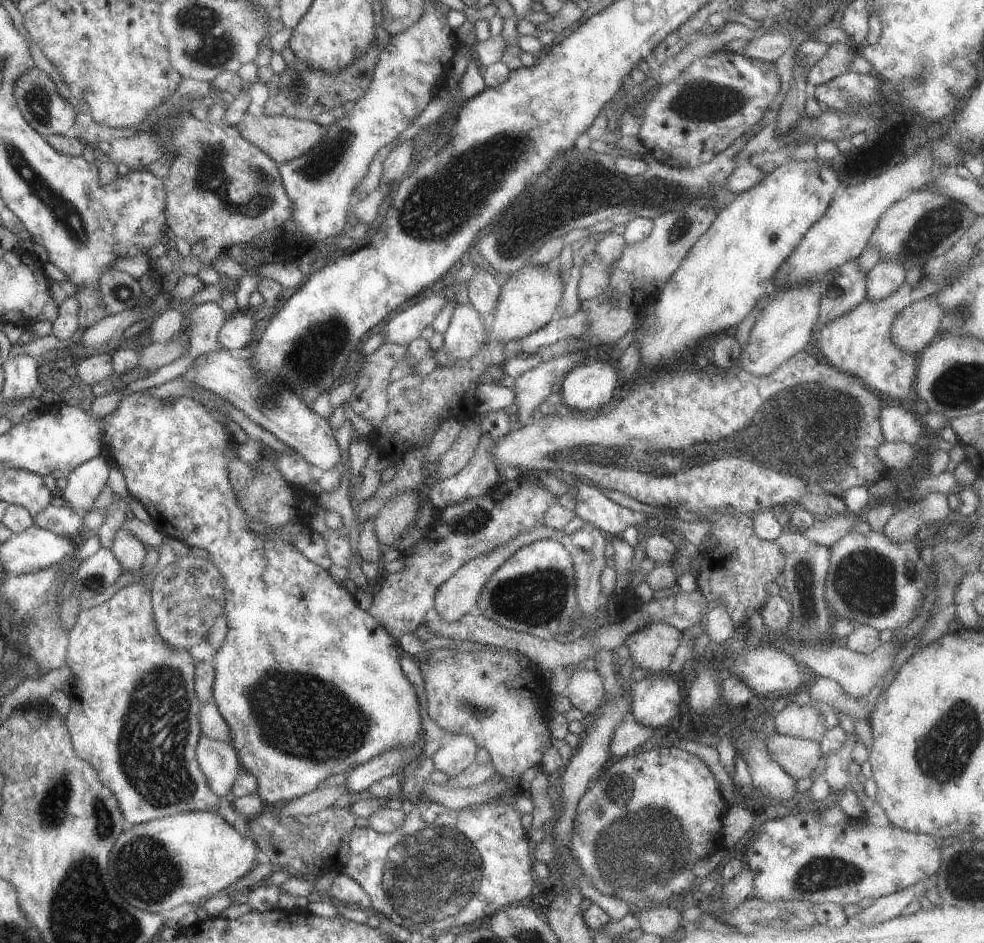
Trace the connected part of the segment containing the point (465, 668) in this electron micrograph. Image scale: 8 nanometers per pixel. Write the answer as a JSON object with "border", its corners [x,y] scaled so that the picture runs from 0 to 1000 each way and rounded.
{"border":[[[454,687],[436,689],[436,698],[432,702],[424,702],[428,710],[434,755],[436,761],[446,770],[460,778],[475,778],[483,783],[483,789],[497,797],[497,804],[503,812],[503,821],[511,825],[527,825],[538,814],[548,814],[552,797],[558,793],[560,778],[556,772],[556,761],[562,755],[562,742],[556,725],[546,717],[544,706],[536,706],[527,710],[527,694],[511,694],[511,691],[464,691]]]}

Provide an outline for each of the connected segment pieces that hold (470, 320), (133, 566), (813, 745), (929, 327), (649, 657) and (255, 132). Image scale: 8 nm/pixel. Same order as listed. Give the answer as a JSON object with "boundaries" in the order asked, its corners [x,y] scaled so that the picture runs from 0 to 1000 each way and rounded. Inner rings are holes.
{"boundaries":[[[[462,322],[456,346],[450,352],[450,371],[458,380],[479,380],[493,361],[491,337],[485,327],[477,322]]],[[[123,556],[121,562],[117,564],[113,585],[115,585],[117,594],[121,594],[123,604],[141,604],[143,594],[149,587],[149,581]]],[[[788,778],[779,787],[779,795],[786,808],[792,810],[792,814],[796,814],[796,819],[804,823],[808,829],[812,825],[824,825],[824,821],[832,812],[832,806],[838,804],[834,800],[832,787],[794,780],[794,778]]],[[[950,314],[920,324],[905,344],[905,363],[932,378],[950,356],[954,356],[958,331],[960,329]]],[[[658,662],[635,679],[645,708],[672,715],[680,710],[682,696],[692,683],[692,668],[676,662]]],[[[249,119],[241,131],[237,131],[231,140],[241,142],[261,155],[265,161],[269,161],[273,168],[277,168],[282,174],[296,172],[304,165],[308,165],[312,159],[316,159],[326,146],[328,146],[328,136],[322,134],[320,129],[310,129],[310,127],[298,127],[290,123],[271,123],[269,119],[263,121],[253,121]]]]}

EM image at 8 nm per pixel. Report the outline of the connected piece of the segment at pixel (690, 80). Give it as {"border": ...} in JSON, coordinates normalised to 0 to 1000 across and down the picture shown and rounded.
{"border":[[[737,53],[710,62],[686,85],[672,89],[662,102],[653,104],[647,148],[662,168],[680,178],[702,180],[721,174],[727,163],[739,159],[777,123],[779,110],[794,93],[790,81],[784,68],[773,70],[765,62]]]}

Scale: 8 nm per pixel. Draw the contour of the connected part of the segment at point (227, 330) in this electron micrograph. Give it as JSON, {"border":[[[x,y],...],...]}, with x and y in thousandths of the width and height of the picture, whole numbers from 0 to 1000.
{"border":[[[237,331],[225,344],[225,348],[221,352],[221,363],[225,365],[225,371],[249,369],[255,361],[255,352],[259,348],[263,348],[263,346],[255,341],[253,331]]]}

